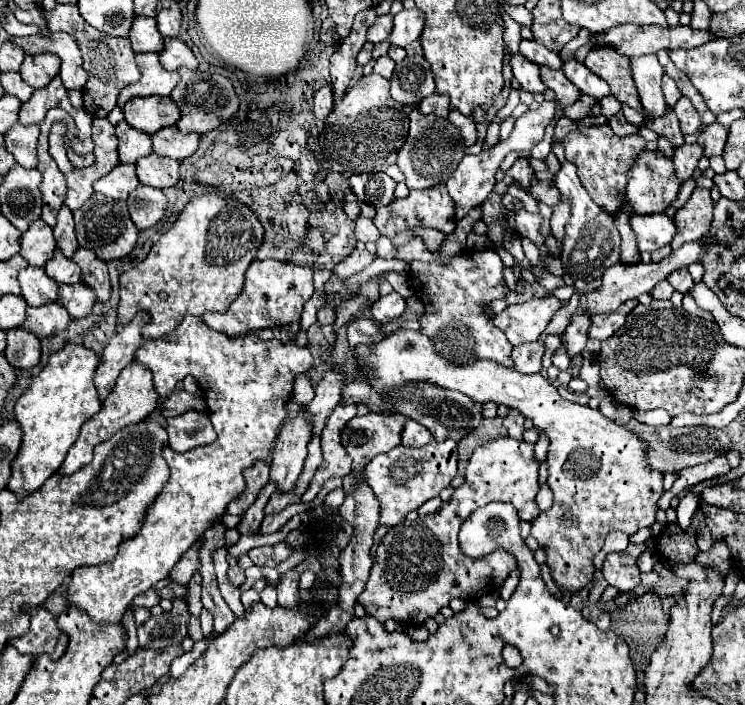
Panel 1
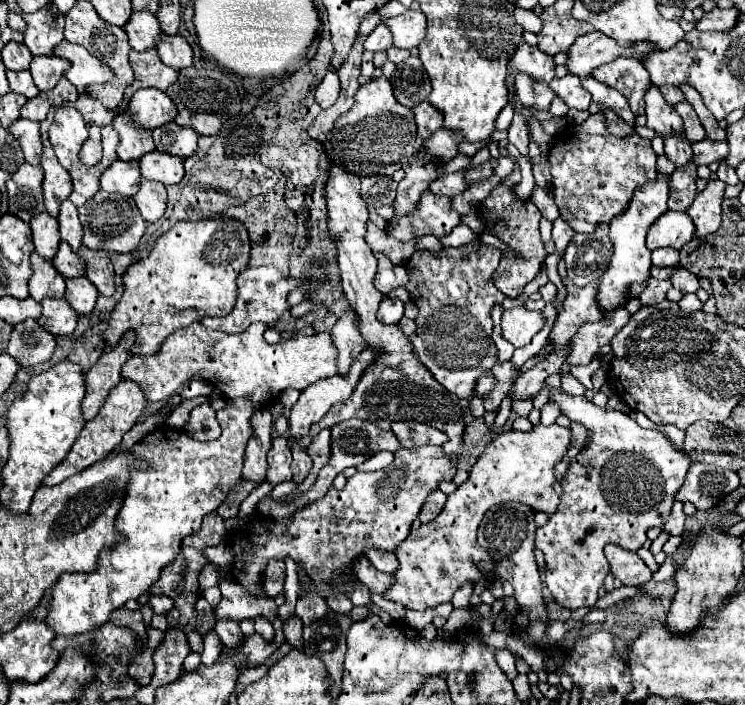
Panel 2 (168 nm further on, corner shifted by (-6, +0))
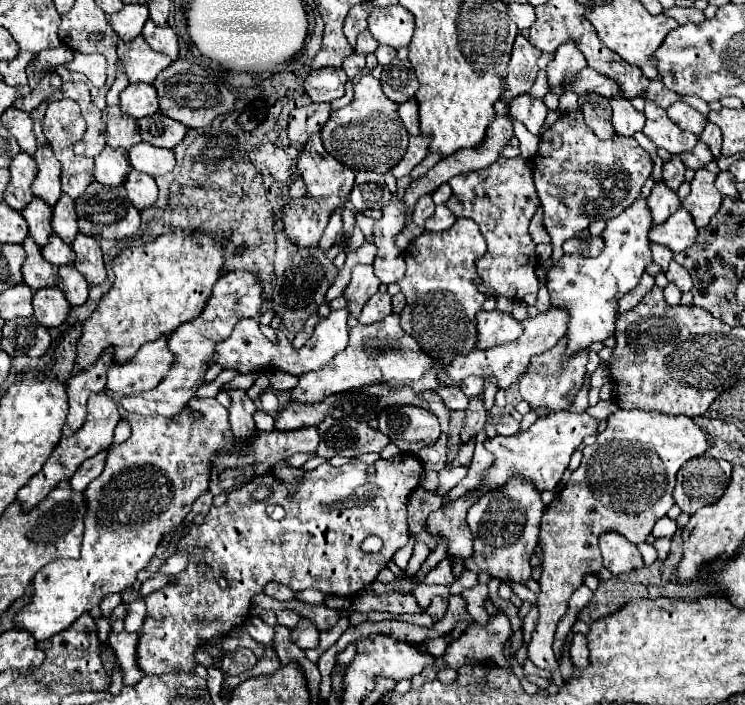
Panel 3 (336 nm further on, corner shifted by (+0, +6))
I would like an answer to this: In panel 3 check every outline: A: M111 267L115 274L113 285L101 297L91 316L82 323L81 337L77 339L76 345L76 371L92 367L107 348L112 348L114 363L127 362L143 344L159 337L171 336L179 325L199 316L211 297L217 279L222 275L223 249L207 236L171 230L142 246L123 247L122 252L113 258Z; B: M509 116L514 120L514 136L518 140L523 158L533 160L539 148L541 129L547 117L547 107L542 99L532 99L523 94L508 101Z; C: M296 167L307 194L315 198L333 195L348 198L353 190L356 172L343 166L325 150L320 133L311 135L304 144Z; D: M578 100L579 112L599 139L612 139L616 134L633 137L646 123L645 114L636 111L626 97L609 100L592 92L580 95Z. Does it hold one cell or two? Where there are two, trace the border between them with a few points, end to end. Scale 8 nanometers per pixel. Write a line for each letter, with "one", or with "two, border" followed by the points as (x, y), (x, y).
A: one
B: two, border (514, 120), (519, 120), (533, 134), (539, 136)
C: one
D: two, border (610, 100), (611, 122), (616, 133)

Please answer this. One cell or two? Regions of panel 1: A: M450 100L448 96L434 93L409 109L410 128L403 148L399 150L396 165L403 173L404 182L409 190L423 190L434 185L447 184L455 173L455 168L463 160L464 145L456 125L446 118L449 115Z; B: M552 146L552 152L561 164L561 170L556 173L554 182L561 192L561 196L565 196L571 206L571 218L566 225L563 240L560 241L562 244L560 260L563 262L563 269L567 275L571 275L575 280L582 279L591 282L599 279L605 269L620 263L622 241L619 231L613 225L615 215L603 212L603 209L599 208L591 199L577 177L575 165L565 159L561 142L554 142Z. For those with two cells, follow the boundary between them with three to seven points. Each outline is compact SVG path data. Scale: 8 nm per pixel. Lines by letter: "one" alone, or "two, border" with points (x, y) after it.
A: two, border (416, 106), (424, 114), (431, 113), (445, 118)
B: one

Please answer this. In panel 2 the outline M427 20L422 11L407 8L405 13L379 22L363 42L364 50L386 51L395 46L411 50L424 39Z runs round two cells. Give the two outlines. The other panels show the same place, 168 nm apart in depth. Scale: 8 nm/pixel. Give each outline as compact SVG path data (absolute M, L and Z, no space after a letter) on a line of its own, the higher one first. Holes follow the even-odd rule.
M407 8L405 13L386 19L385 26L392 33L392 46L411 50L418 47L427 30L427 20L422 11Z
M379 22L375 29L363 42L364 50L368 51L386 51L389 47L392 47L392 33L389 30L389 27L385 26L385 22Z

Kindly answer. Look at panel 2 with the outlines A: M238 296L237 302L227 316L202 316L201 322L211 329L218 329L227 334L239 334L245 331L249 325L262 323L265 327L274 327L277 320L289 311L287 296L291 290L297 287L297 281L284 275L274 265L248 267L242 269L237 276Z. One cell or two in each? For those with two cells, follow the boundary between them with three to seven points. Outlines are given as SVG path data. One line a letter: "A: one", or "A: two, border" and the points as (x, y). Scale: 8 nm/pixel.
A: one

